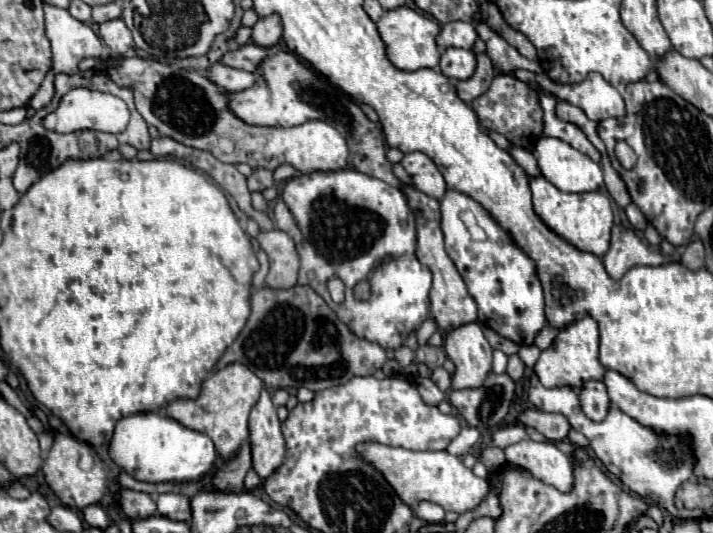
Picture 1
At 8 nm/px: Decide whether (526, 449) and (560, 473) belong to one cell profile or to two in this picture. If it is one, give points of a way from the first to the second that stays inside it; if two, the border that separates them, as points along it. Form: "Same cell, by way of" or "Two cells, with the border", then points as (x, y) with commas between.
Same cell, by way of (542, 459), (555, 472)

